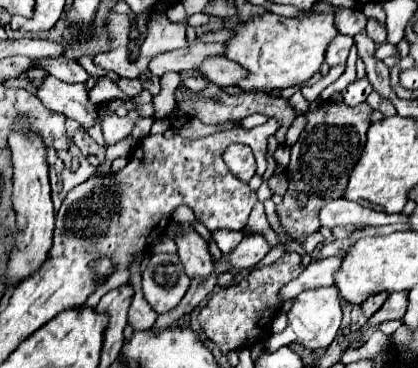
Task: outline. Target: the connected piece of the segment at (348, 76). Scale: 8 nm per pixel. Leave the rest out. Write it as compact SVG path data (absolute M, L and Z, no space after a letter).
M355 44L352 46L347 63L345 72L331 85L326 88L320 95L323 101L327 101L334 93L343 91L349 84L353 83L356 79L356 61L358 58L357 47Z

